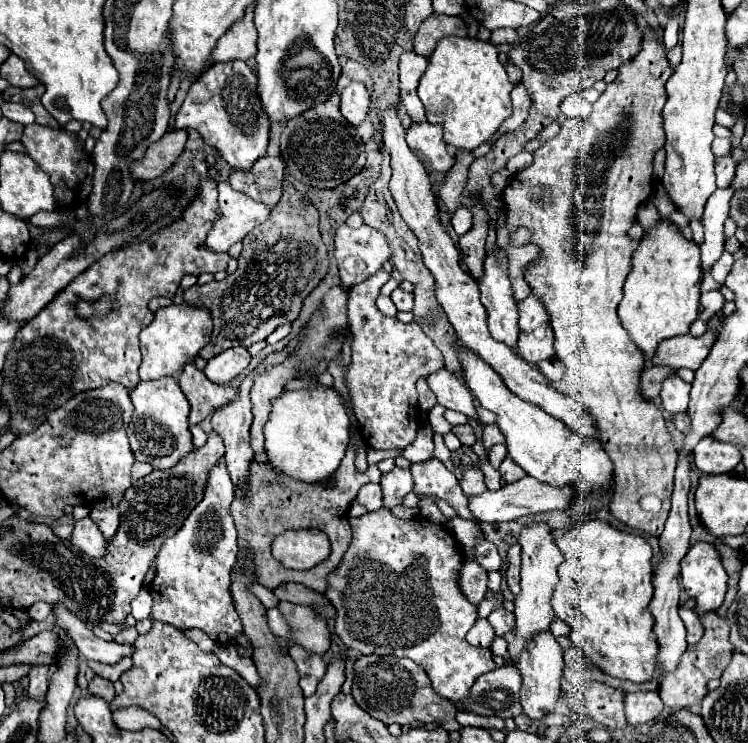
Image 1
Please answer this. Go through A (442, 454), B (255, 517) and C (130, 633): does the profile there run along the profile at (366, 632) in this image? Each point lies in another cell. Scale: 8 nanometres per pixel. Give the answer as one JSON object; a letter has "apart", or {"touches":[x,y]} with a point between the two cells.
{"A":"apart","B":{"touches":[343,554]},"C":"apart"}

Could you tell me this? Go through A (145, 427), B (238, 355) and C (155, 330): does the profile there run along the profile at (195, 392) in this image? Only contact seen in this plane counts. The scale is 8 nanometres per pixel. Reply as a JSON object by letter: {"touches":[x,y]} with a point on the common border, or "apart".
{"A":{"touches":[185,397]},"B":{"touches":[213,381]},"C":{"touches":[183,367]}}

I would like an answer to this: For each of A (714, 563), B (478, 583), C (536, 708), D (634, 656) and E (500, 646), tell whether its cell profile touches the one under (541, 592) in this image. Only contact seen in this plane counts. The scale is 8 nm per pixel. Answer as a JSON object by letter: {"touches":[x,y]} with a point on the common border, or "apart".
{"A":"apart","B":"apart","C":{"touches":[527,644]},"D":{"touches":[557,577]},"E":{"touches":[507,650]}}

